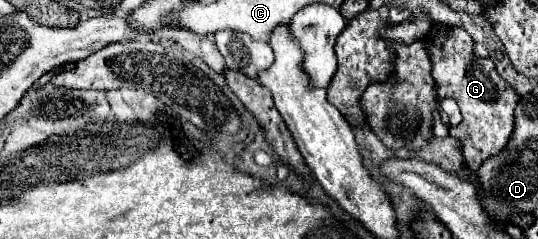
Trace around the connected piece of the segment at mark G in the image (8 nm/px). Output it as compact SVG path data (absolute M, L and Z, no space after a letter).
M451 26L448 34L429 35L428 50L432 60L432 76L438 84L438 98L454 98L462 112L462 122L450 128L450 134L462 142L464 160L472 172L484 164L484 160L498 156L512 138L514 132L514 108L520 100L516 90L496 72L492 60L474 58L472 37L458 26Z

